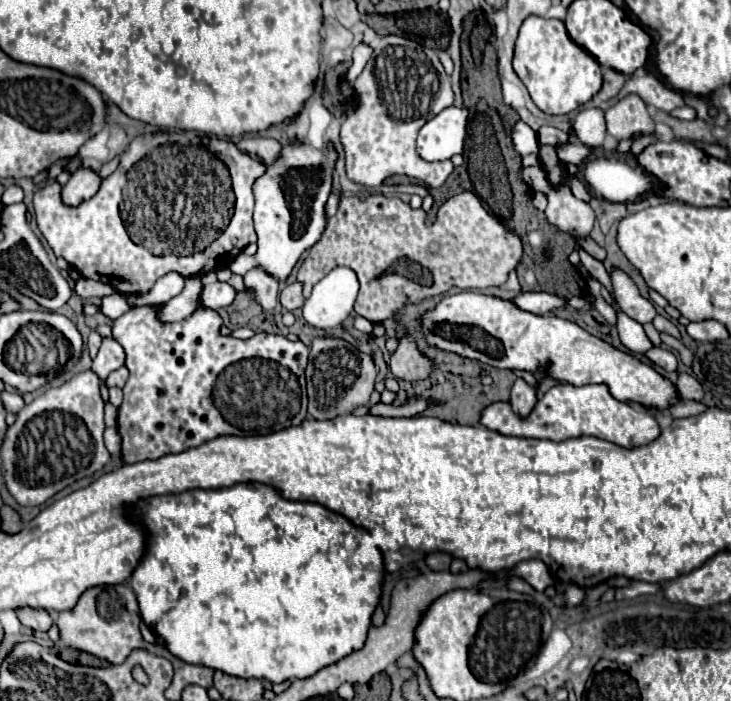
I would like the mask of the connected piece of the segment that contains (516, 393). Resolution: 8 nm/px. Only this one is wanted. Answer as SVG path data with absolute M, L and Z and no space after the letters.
M518 378L512 386L512 394L510 394L510 406L514 410L514 414L518 414L520 418L526 418L532 408L536 404L536 388L528 386L522 378Z

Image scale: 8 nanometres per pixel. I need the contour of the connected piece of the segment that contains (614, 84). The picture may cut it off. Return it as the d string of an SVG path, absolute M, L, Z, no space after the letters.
M602 66L602 74L604 74L604 86L598 92L598 98L600 100L610 100L622 90L622 86L626 82L626 76L616 72L616 70L612 70L612 68L608 68L608 66Z

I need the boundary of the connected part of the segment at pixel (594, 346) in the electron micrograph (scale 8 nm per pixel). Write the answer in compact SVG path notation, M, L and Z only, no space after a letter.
M460 292L454 296L446 296L434 310L430 310L424 316L422 326L424 326L430 346L438 346L442 350L456 352L460 356L480 360L480 362L496 366L496 368L528 370L528 372L536 372L538 368L542 368L550 378L554 378L558 382L568 382L574 386L606 384L610 388L610 394L616 400L636 402L636 404L644 406L646 410L650 410L652 414L662 414L664 410L668 410L672 404L676 404L680 400L678 388L668 378L658 374L652 366L642 364L634 356L616 350L614 346L588 334L586 330L582 330L578 324L574 324L570 320L562 320L562 318L554 318L554 316L536 316L536 314L520 310L518 306L514 306L508 300L500 300L500 298L476 294L476 292Z

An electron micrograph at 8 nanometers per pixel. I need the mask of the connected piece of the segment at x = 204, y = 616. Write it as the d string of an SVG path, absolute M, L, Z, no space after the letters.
M250 482L250 484L236 484L236 486L230 486L230 488L220 488L220 490L188 490L188 492L180 492L180 494L170 494L170 496L154 496L150 500L142 500L134 506L132 510L132 516L136 520L140 520L144 524L144 528L148 530L148 550L146 550L146 556L142 558L140 566L134 570L132 578L130 578L130 584L138 596L138 604L140 604L140 614L146 622L148 628L152 628L160 638L162 638L162 644L172 652L176 654L180 660L188 662L188 664L202 664L202 666L208 666L208 668L214 668L214 670L222 670L230 676L238 676L238 678L262 678L262 680L270 680L272 684L278 684L278 682L284 682L284 680L294 680L294 678L310 678L312 674L316 674L316 670L324 668L324 666L330 666L332 662L338 662L340 658L360 650L366 642L366 634L368 634L368 628L372 624L372 614L376 610L376 606L380 604L380 598L382 598L382 578L384 578L384 556L382 552L378 550L378 546L374 544L372 536L368 530L364 528L358 528L354 524L350 524L350 520L346 520L344 516L320 506L320 504L312 504L312 502L294 502L294 500L284 500L274 488L266 486L266 484L258 484L258 482Z

